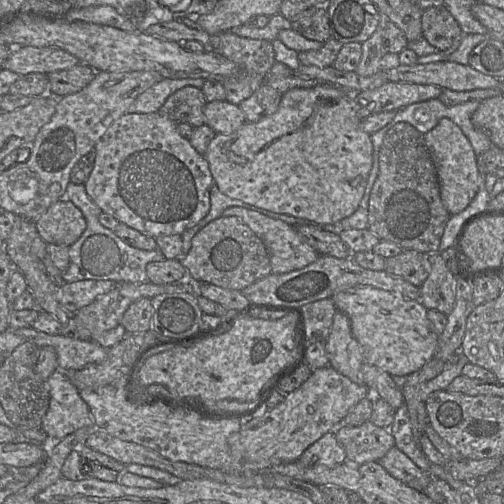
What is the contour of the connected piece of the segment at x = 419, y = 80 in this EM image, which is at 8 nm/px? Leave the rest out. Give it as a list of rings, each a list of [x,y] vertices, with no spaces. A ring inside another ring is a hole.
[[[438,61],[426,64],[402,65],[381,69],[391,82],[436,85],[453,91],[499,88],[503,78],[485,75],[469,64]]]

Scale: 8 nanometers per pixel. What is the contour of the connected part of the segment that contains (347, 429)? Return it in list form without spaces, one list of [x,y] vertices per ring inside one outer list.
[[[371,420],[360,426],[344,426],[336,433],[336,439],[345,449],[348,461],[364,464],[379,462],[395,446],[389,428],[375,425]]]

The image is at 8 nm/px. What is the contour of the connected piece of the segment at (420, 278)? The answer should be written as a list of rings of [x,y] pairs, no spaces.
[[[403,250],[396,256],[385,258],[384,270],[414,286],[421,287],[428,277],[423,254],[415,250]]]

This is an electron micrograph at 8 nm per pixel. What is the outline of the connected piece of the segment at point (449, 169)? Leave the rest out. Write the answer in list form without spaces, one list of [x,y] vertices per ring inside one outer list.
[[[441,118],[433,129],[424,134],[424,141],[435,164],[441,200],[448,212],[456,215],[468,207],[479,189],[474,149],[460,127],[448,118]]]

